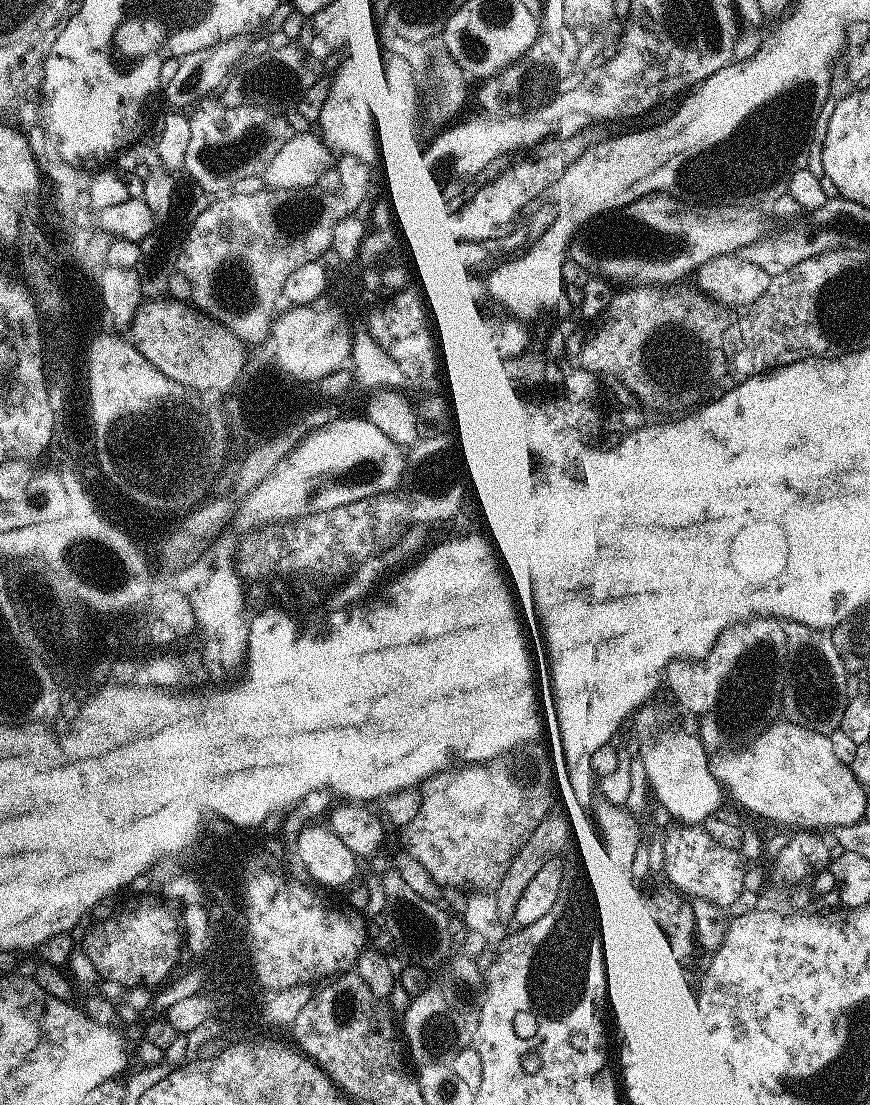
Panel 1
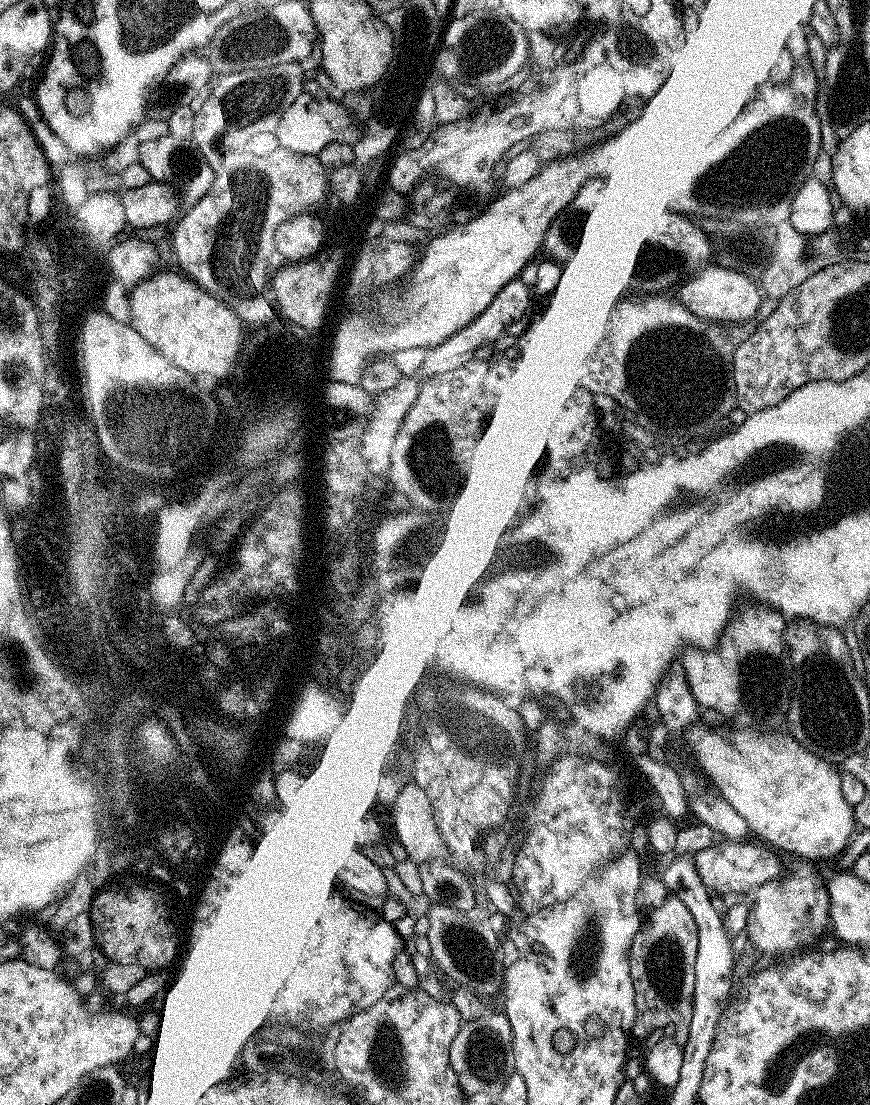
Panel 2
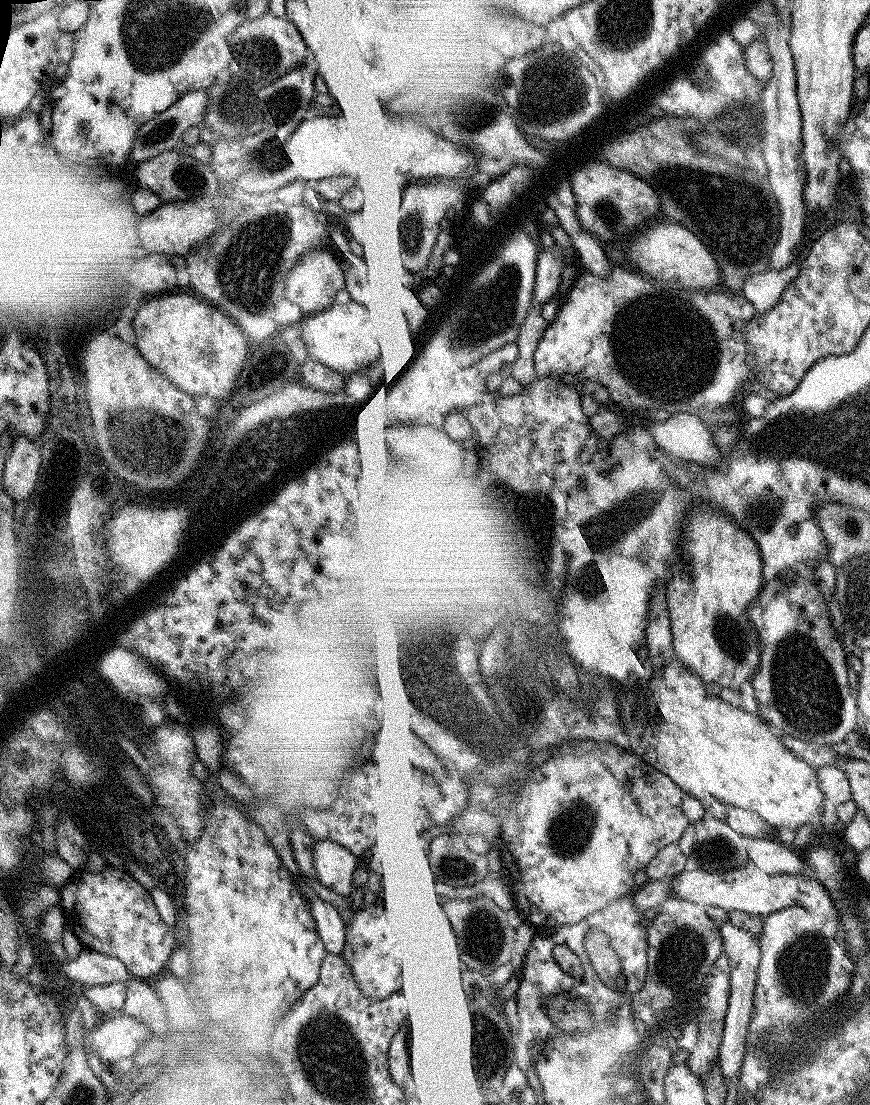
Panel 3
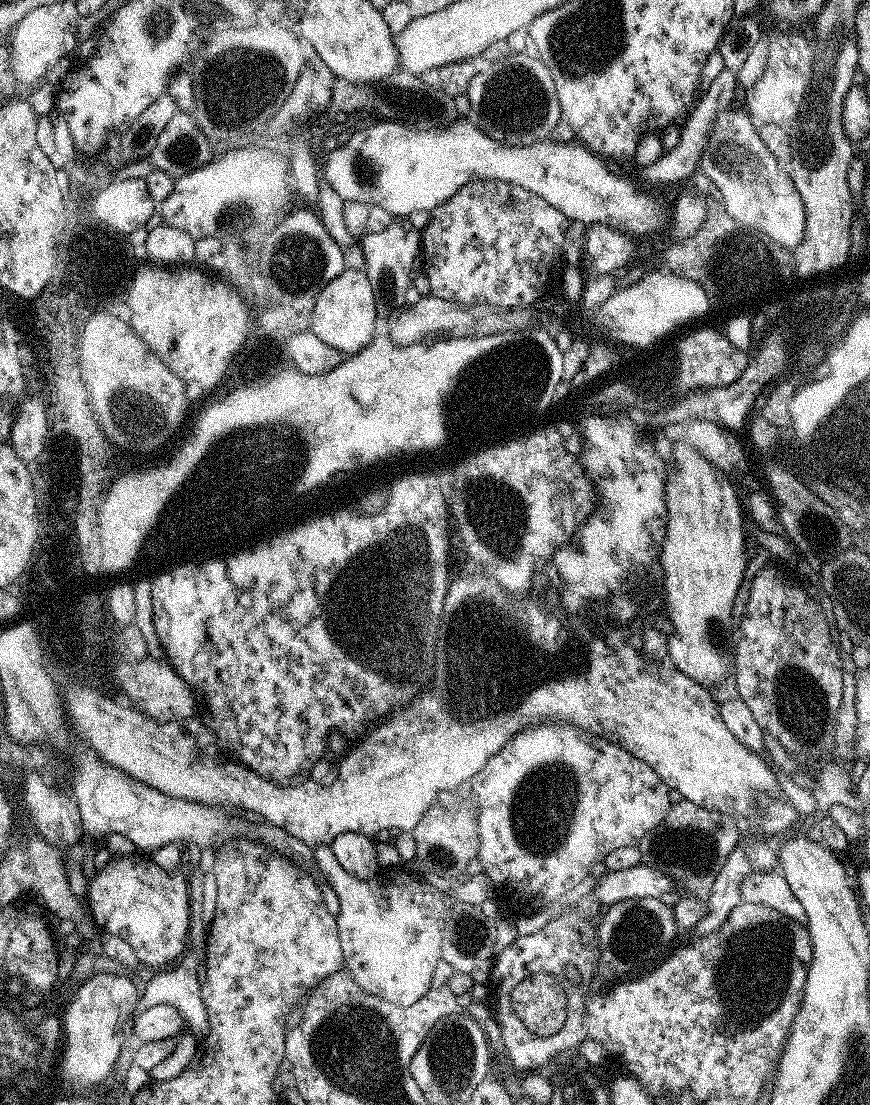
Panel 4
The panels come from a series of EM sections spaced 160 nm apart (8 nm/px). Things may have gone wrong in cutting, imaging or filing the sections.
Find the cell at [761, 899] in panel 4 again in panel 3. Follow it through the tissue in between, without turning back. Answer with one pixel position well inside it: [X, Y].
[758, 890]

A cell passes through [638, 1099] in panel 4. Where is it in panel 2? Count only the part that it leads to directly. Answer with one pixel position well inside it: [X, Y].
[664, 1066]

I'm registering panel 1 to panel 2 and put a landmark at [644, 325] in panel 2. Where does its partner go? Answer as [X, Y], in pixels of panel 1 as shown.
[643, 308]

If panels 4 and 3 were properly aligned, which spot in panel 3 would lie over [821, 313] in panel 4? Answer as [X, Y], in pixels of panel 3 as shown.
[846, 303]

